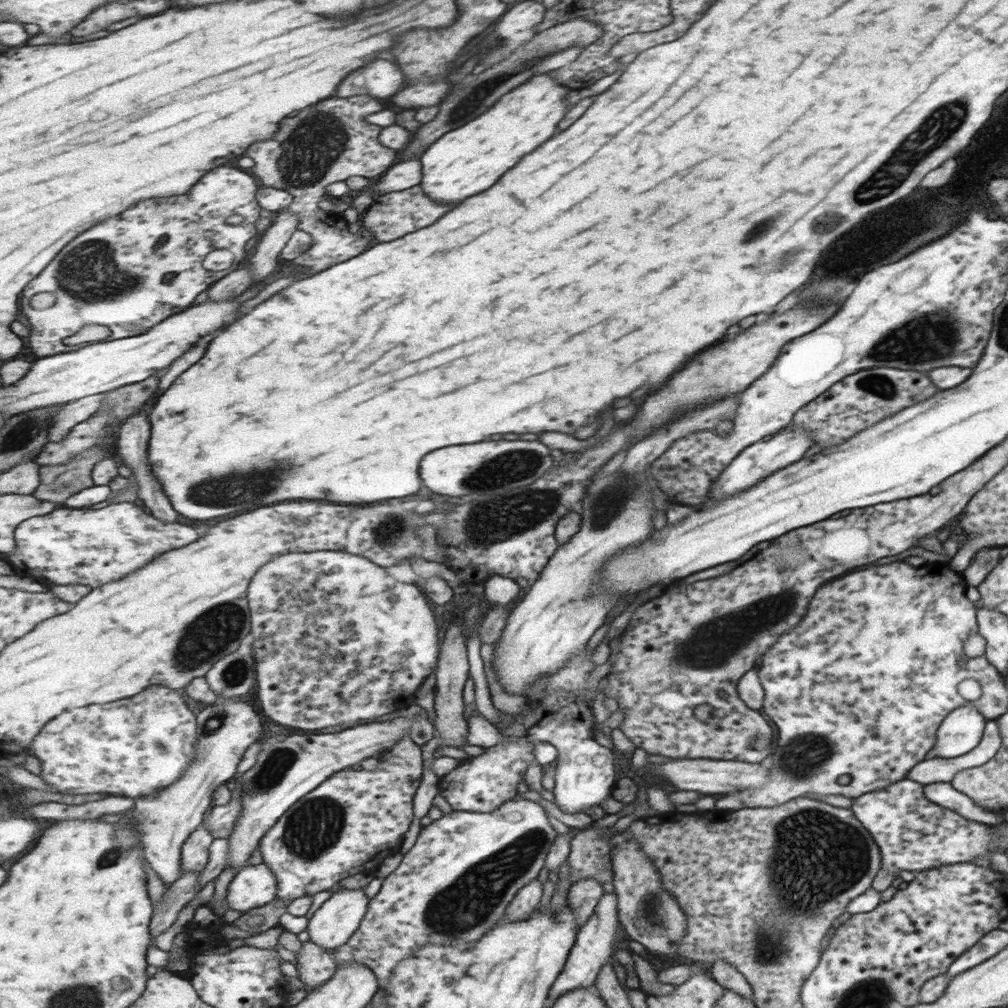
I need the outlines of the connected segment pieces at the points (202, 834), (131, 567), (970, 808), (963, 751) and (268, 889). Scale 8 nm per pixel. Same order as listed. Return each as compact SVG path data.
M205 825L199 826L194 833L191 833L182 850L184 874L206 868L210 861L210 848L214 839Z
M131 502L113 504L101 510L61 508L55 510L55 514L23 521L23 526L19 525L16 532L19 550L9 554L9 562L19 576L31 576L42 582L48 580L54 585L85 585L93 589L117 582L127 574L141 570L161 554L199 540L195 528L165 524Z
M938 782L927 784L924 788L925 797L936 805L947 807L956 811L963 818L973 822L985 823L987 825L997 825L1003 822L1001 814L995 814L985 808L977 806L968 796L953 790L949 783Z
M963 705L950 712L938 726L939 738L934 742L931 758L948 759L966 756L971 749L977 748L978 742L982 740L986 721L986 718L973 705Z
M263 862L247 865L237 872L229 884L226 902L231 910L246 913L273 902L278 893L278 878L270 866Z

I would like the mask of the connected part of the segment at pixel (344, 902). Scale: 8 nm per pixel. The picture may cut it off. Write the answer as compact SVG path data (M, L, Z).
M344 888L332 891L331 897L313 914L306 928L309 941L319 943L327 952L334 953L341 946L347 945L355 933L362 926L370 909L370 899L365 894L365 889L347 890Z

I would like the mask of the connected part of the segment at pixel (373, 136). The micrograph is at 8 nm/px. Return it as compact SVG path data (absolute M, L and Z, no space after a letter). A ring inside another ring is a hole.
M371 96L329 98L327 102L299 112L295 118L283 120L283 126L275 138L267 142L255 142L249 146L249 152L244 154L254 163L249 172L262 185L286 190L294 196L293 204L287 211L300 216L298 230L308 232L315 242L313 248L295 262L299 266L307 266L311 274L355 258L369 248L369 242L361 234L351 234L347 224L341 220L339 224L331 226L331 214L322 210L319 202L325 200L329 193L328 186L333 182L343 182L354 176L376 178L397 162L397 152L385 148L379 140L381 126L365 122L365 116L381 110L383 104Z

